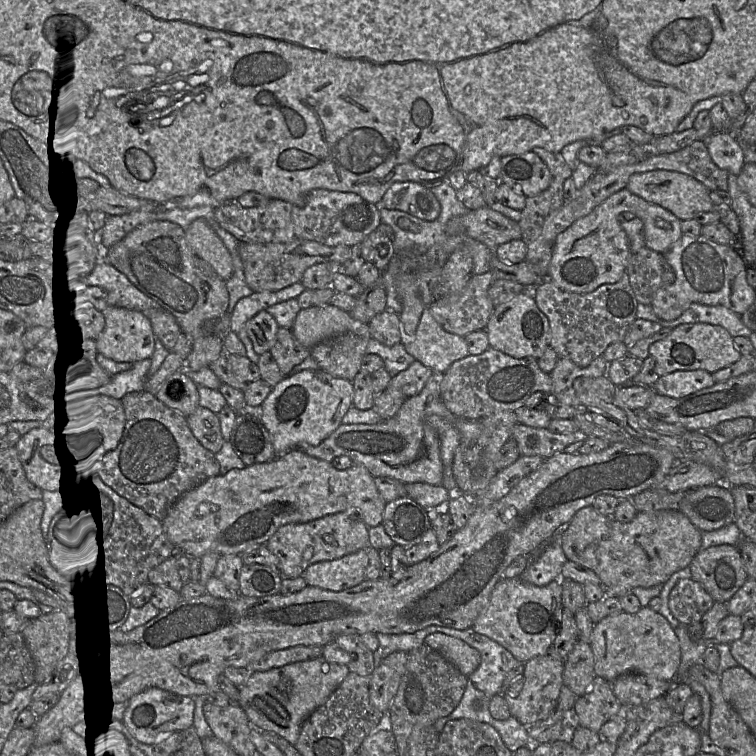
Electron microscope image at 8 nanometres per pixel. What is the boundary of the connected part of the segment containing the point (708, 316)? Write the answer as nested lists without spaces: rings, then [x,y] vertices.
[[[693,303],[675,320],[662,320],[662,328],[675,328],[682,324],[707,323],[721,326],[734,337],[749,337],[752,331],[744,325],[740,315],[723,306],[709,306]]]

